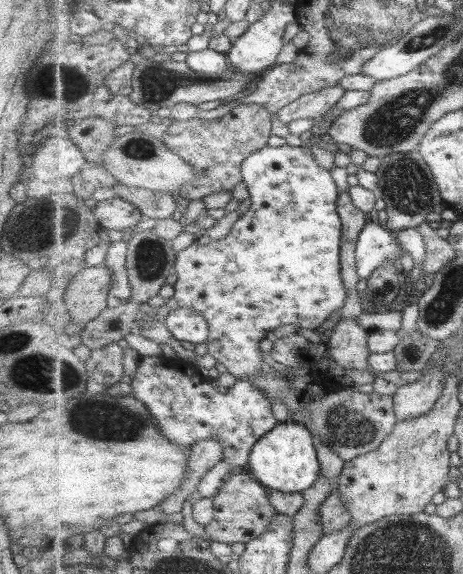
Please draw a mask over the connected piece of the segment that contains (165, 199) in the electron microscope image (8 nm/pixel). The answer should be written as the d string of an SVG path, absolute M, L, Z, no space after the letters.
M119 182L114 190L116 196L136 205L144 217L156 222L172 218L178 209L174 197L170 194L156 194L150 189L128 188Z

